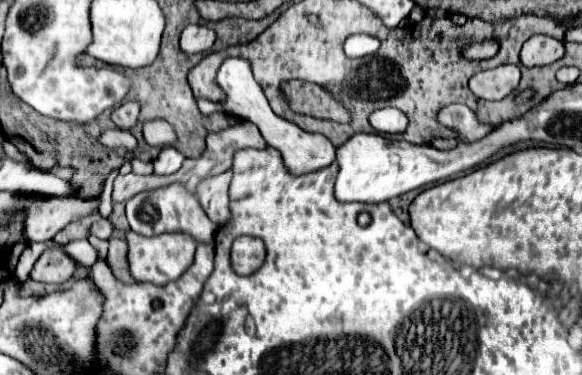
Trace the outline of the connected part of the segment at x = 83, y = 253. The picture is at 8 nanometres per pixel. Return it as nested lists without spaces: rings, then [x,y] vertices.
[[[78,239],[68,243],[68,253],[74,255],[74,260],[76,260],[80,265],[85,267],[92,267],[98,259],[98,251],[90,244],[87,239]]]

